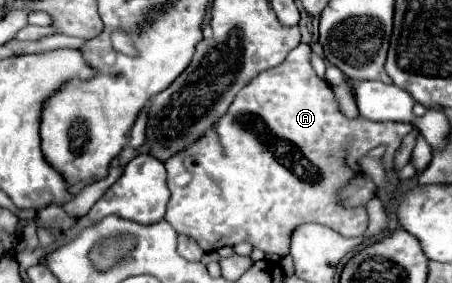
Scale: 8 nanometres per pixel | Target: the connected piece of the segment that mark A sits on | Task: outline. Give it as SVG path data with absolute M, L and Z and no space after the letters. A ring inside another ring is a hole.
M301 43L297 45L289 55L287 59L279 65L279 67L273 67L273 69L267 69L263 73L259 73L247 87L243 87L237 95L237 99L231 103L229 111L226 115L215 124L211 130L206 131L205 135L198 139L193 145L190 145L185 151L180 151L169 159L169 163L165 163L165 169L167 169L167 187L171 189L171 199L167 203L167 213L165 213L165 219L173 225L173 229L181 235L189 235L205 253L211 253L211 251L217 251L217 245L223 241L223 245L239 245L239 243L251 243L255 249L261 249L263 253L275 253L275 255L281 255L285 257L289 253L289 245L291 245L291 235L293 231L303 225L303 223L321 223L321 225L327 225L331 229L335 229L337 233L345 235L345 237L359 237L367 231L367 223L369 223L369 215L367 215L367 209L363 205L359 207L345 207L341 203L341 189L345 185L351 183L351 179L355 179L359 173L361 173L361 165L359 161L377 145L385 143L387 145L387 151L385 155L381 157L381 163L383 163L383 169L385 171L393 171L395 165L393 165L393 159L395 159L395 151L399 149L401 145L401 139L413 129L411 123L375 123L375 121L369 121L369 119L363 119L361 115L357 119L349 119L345 117L341 111L339 111L339 103L333 95L333 89L327 81L323 81L311 67L309 63L309 53L311 53L311 47ZM281 143L289 143L291 151L287 151L285 155L277 157L277 147Z

